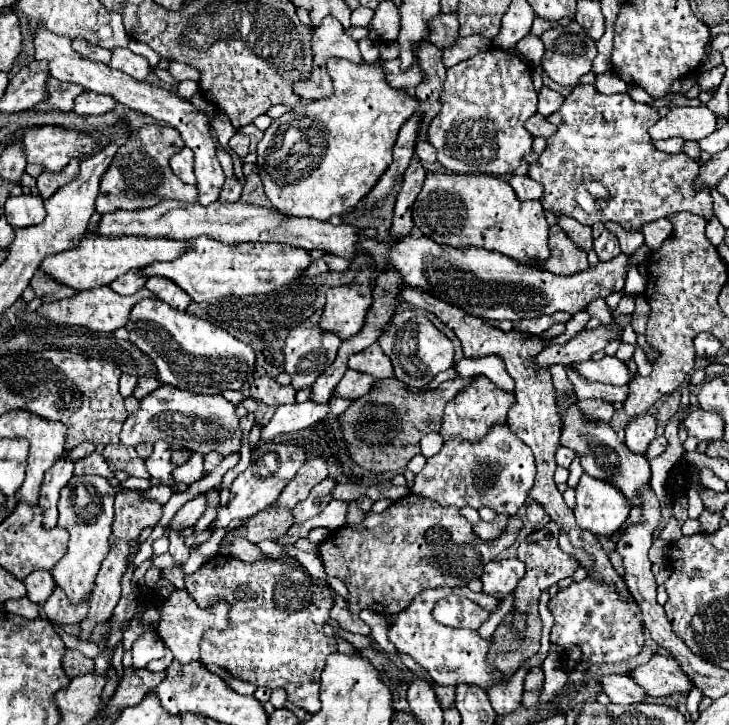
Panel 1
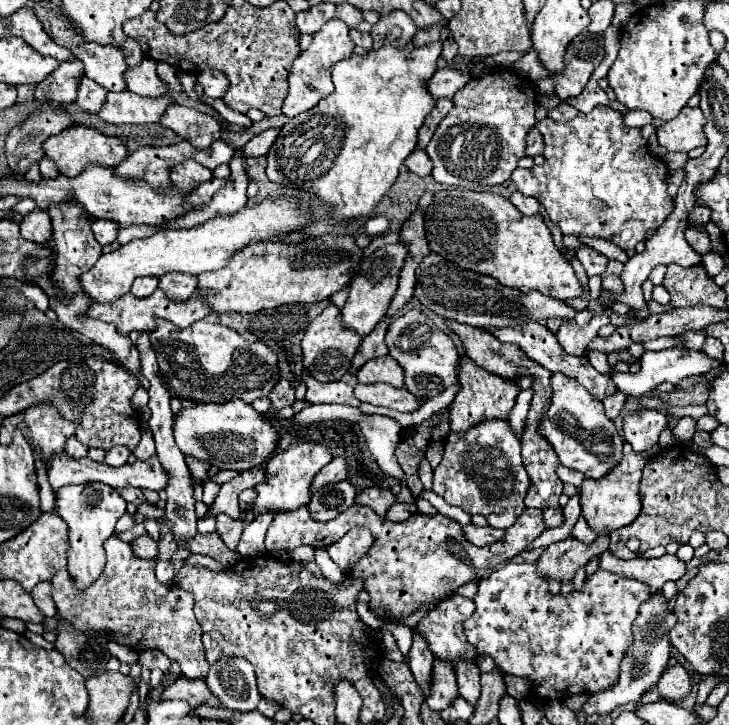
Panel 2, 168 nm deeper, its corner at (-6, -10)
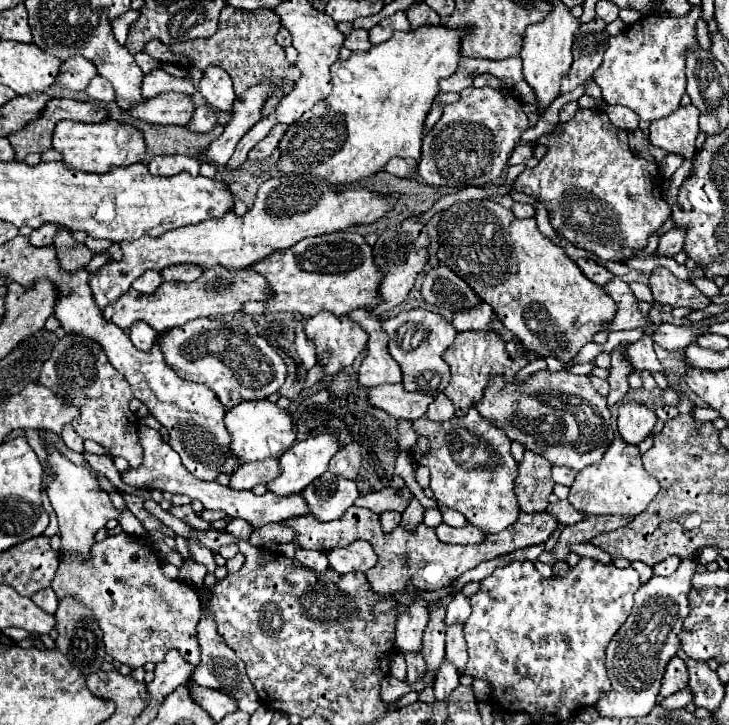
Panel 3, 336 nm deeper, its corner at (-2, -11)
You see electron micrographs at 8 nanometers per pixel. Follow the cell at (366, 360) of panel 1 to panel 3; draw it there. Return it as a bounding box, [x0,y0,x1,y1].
[347,310,401,386]

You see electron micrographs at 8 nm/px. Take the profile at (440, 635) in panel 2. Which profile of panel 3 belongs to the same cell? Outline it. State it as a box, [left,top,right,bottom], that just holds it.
[445,594,471,626]

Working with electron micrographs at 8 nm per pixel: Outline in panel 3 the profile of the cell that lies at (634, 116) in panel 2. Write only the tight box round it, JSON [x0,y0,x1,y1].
[605,106,639,130]

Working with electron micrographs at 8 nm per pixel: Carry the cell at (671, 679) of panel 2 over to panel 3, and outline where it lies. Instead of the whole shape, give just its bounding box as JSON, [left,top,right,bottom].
[659,656,687,698]

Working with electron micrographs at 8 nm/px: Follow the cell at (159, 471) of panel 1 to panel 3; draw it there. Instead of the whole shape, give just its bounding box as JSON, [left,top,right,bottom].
[131,322,157,352]

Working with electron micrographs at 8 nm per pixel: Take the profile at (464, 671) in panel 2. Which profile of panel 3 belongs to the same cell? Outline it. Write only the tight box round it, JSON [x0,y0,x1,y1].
[447,626,467,676]

